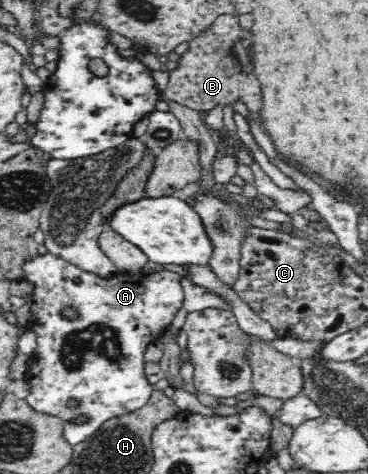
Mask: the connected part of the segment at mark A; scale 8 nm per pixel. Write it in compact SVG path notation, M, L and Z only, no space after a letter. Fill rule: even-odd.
M48 252L44 256L37 254L30 260L27 260L22 266L22 278L31 281L34 285L34 289L29 297L31 318L28 327L36 334L37 349L29 356L28 375L24 377L31 386L31 393L29 393L29 396L25 400L31 409L36 411L36 413L51 414L61 418L64 422L63 435L65 439L72 446L76 446L81 441L85 441L89 435L93 435L102 426L103 422L107 422L108 419L116 418L123 414L131 414L132 411L143 407L149 402L151 395L154 393L154 387L147 380L147 374L144 371L146 364L144 355L149 345L160 341L161 337L165 335L165 331L171 327L173 318L177 315L179 309L184 307L184 291L183 286L181 286L181 279L184 279L184 276L181 276L177 272L160 269L151 265L146 269L137 271L117 271L117 274L111 275L109 278L101 278L93 273L81 271L75 264L69 263L68 260L61 258L61 256L55 256L52 252ZM65 309L73 309L75 317L67 317ZM70 399L79 400L81 403L80 408L67 408L67 402Z

